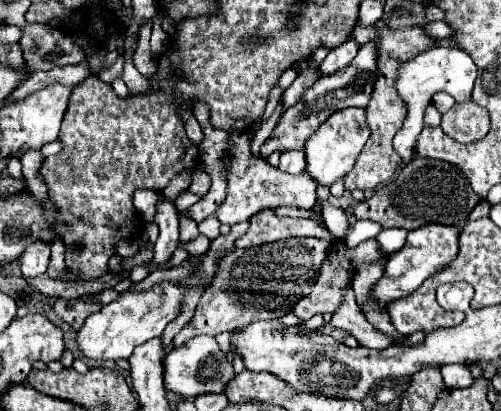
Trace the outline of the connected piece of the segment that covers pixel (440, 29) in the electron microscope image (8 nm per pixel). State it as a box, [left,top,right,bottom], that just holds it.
[425,21,453,39]

